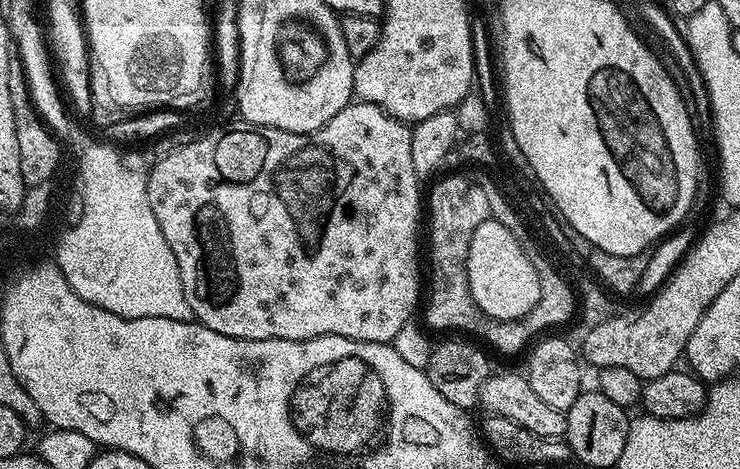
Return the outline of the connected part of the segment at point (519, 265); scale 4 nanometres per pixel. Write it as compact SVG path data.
M491 218L482 222L482 226L474 230L474 238L470 238L468 277L474 302L478 302L478 306L490 318L522 319L527 312L534 310L539 300L539 274L535 272L533 263L514 235L501 222Z

